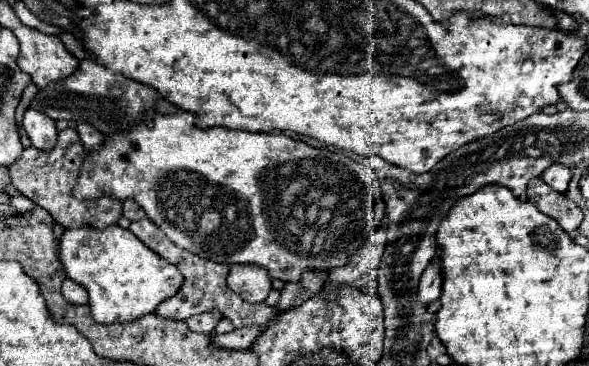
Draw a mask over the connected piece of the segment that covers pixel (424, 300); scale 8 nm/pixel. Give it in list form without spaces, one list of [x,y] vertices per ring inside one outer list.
[[[434,261],[426,267],[426,271],[422,273],[422,279],[418,283],[418,301],[422,305],[430,305],[432,301],[436,301],[440,297],[440,265]]]

